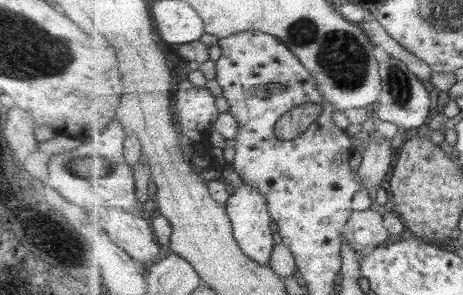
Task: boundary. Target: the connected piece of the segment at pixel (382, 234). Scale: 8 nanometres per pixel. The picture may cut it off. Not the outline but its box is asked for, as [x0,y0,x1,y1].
[343,209,390,255]

